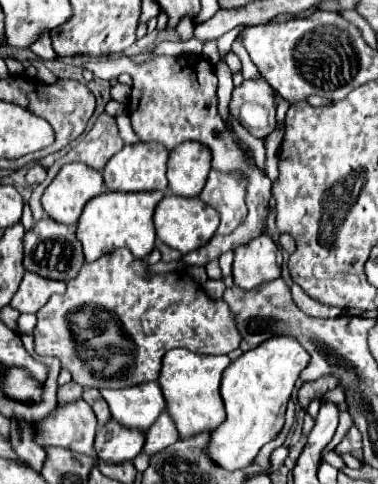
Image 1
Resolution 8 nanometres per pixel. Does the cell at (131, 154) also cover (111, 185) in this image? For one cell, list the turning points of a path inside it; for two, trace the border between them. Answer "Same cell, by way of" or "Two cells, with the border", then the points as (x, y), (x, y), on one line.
Same cell, by way of (128, 174)

